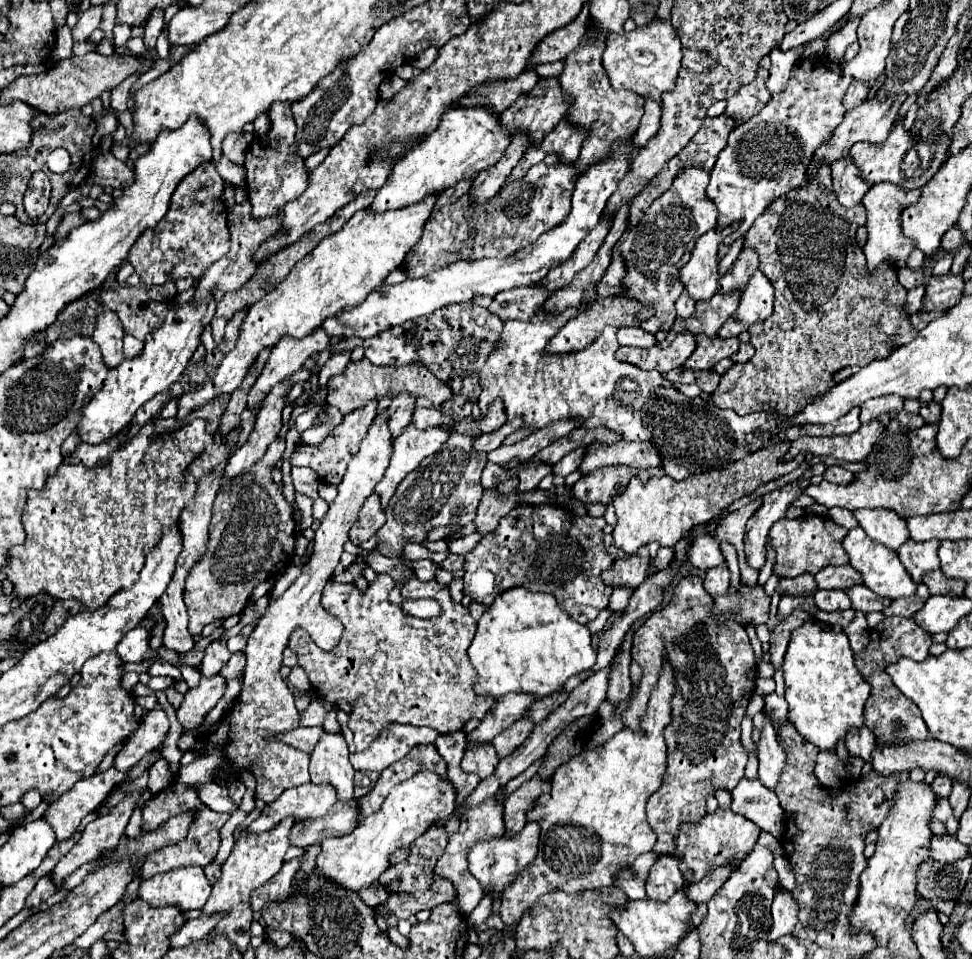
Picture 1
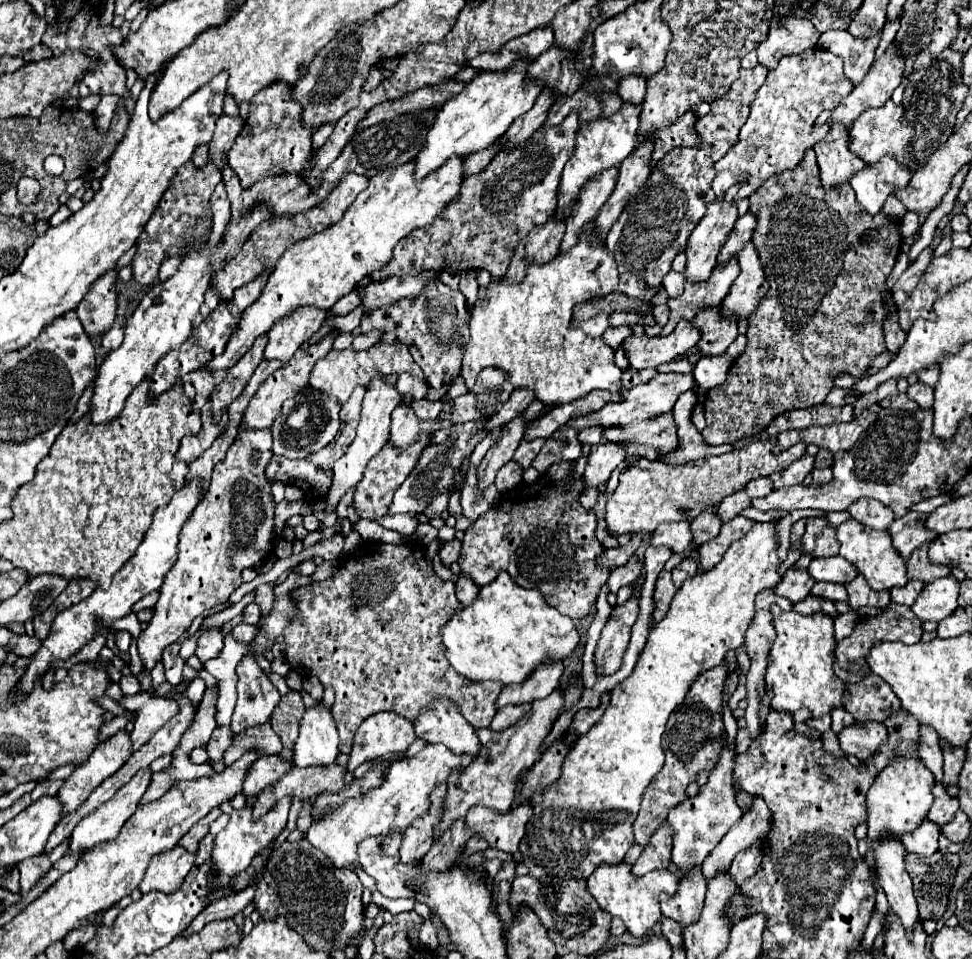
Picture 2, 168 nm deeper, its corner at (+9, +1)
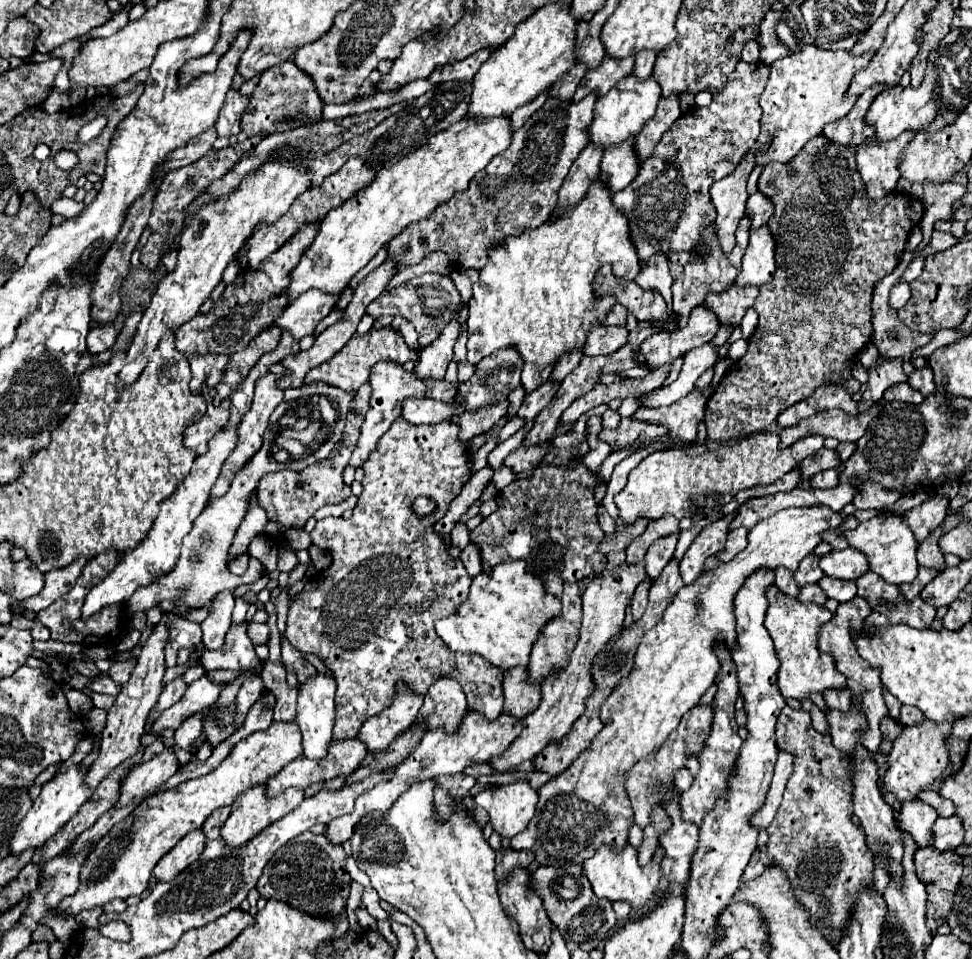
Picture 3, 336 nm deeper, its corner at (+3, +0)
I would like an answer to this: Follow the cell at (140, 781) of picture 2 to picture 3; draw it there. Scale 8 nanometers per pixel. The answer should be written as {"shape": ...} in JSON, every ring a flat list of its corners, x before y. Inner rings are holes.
{"shape":[[165,748,161,754,155,754,149,762,143,762,135,766,121,786,121,798,117,806,127,806,135,798,153,796,155,790,169,780,179,768,179,760,175,756,175,750]]}

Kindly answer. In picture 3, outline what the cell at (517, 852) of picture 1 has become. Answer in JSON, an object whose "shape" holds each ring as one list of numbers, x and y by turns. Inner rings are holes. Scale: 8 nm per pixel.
{"shape":[[519,780,513,784,497,786,495,790,485,788,473,800,477,806,489,812,495,832,511,838,523,832,533,818,537,806,537,792,529,786,527,780]]}

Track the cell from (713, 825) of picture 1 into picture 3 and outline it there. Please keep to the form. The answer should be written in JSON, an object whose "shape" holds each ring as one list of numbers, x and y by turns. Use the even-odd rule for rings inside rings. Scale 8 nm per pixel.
{"shape":[[717,642,715,644,715,654,717,654,717,658,721,662,721,668,719,668,717,678,715,678,717,692,715,692,715,698,713,698,713,710,715,710,715,714,713,714,713,726,711,726,709,738,705,740,705,746,701,750,701,756,697,756,699,758,699,772,693,778,691,788,681,794,683,820,695,822,695,824,701,824,703,816,709,814,709,810,713,810,715,800,723,792,727,792,727,778,729,778,731,770,735,768,735,760,739,756,739,748,743,744,743,740,737,736,737,724,735,724,735,718,733,718,735,700,737,700,737,694,739,694,737,676,735,676,735,670,733,670,733,662,731,662,729,650,727,650,727,646,723,642]]}

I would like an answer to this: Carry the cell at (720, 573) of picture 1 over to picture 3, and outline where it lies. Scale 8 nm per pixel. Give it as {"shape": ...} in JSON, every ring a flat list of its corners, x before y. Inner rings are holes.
{"shape":[[739,528,739,530,733,530,729,536,727,536,727,544,725,548,717,554,717,558,721,562,729,562,733,556,737,556,743,548,747,546,747,528]]}

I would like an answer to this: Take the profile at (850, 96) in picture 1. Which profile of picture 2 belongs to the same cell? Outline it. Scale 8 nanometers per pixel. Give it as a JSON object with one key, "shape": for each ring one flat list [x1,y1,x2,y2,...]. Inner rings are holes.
{"shape":[[827,31,821,35,819,45,831,53,837,53,845,61,845,75,853,87,867,75,873,63,875,49,879,45,879,35,869,41,855,39,849,31]]}

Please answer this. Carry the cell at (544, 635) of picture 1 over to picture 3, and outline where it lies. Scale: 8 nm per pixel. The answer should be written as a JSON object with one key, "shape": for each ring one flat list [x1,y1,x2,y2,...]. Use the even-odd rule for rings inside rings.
{"shape":[[505,562,497,564,491,572,481,572,473,578,469,598,449,618,435,622,437,636,453,652,477,652,493,666,509,670,527,666,533,642,537,640,543,624,561,612,559,598,553,598,543,582,527,572,527,564]]}

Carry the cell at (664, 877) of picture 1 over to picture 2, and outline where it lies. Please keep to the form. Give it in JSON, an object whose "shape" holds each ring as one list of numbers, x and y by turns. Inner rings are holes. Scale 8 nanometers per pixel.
{"shape":[[663,823,651,837,649,845,643,849,637,863,633,865,631,871,635,873,635,877,643,877,649,871,667,869,671,863,671,845,673,845,673,829,671,825]]}

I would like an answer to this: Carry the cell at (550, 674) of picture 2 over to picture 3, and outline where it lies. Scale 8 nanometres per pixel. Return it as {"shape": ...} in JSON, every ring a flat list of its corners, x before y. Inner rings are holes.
{"shape":[[565,584,563,596,561,596,561,618,555,618,553,622,547,622,541,628,541,634,537,636,537,642,533,644,533,654,529,660,529,682,541,682,543,678,549,676,549,672,555,666,565,666,567,658,577,642,577,632,581,624,581,594,579,594,579,584]]}

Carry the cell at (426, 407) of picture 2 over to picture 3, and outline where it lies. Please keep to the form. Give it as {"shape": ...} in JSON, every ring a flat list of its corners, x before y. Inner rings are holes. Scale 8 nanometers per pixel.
{"shape":[[441,380,441,382,427,382,427,398,435,398,441,402,453,402,457,396,457,388,453,382]]}

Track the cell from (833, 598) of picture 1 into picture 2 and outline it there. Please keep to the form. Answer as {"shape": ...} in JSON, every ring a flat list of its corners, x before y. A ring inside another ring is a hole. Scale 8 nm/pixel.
{"shape":[[815,583,811,593,815,597,829,599,829,601,847,601,845,585,837,585,837,583]]}

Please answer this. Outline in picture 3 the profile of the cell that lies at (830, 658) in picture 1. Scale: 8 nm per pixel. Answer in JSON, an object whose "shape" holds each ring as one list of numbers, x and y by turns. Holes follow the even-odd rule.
{"shape":[[771,584,765,592,769,600,769,608,765,614,765,628,773,638,777,658,781,662,777,672,777,686,783,698,807,698,809,692,823,692,827,688,841,690,845,688,845,678,835,670,835,662,831,656,823,654,817,648,817,632,819,628,833,618,833,612,813,602,799,602,797,598,785,598,785,594,777,592,777,586]]}

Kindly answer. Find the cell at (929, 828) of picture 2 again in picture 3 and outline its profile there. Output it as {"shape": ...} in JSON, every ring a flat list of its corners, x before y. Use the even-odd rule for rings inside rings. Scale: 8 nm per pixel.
{"shape":[[921,800,901,804,901,828,913,836,919,848,931,846,931,826,937,818,937,812]]}

